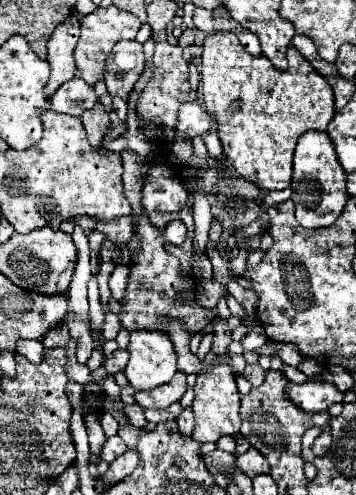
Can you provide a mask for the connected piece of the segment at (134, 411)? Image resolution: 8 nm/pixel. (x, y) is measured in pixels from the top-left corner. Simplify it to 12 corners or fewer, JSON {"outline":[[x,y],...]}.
{"outline":[[125,404],[131,424],[143,428],[147,424],[143,408]]}

